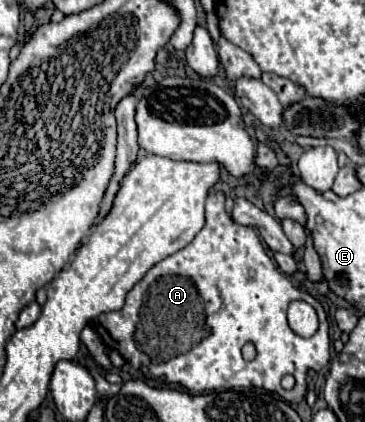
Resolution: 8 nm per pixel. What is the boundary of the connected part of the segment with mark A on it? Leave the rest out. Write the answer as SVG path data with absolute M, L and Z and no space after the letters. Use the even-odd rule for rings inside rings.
M221 191L211 193L205 203L205 227L197 233L197 237L181 251L155 263L145 273L145 277L127 293L125 305L119 311L101 313L89 325L99 333L105 347L119 351L123 359L131 363L135 369L143 371L145 377L151 375L153 379L163 379L165 383L177 383L195 393L261 387L265 391L281 395L289 403L301 403L307 391L307 383L305 383L307 371L309 369L321 371L329 363L331 343L329 343L329 325L327 325L325 311L317 299L293 287L291 281L281 271L277 271L273 259L265 253L257 237L257 231L253 227L243 227L235 223L231 217L227 217L223 205L225 205L225 195ZM295 299L307 301L319 315L319 329L309 339L299 337L295 331L291 331L287 323L287 307ZM247 341L253 341L257 347L257 357L253 361L245 361L241 357L241 347ZM287 373L291 373L297 381L291 391L281 389L281 379Z

